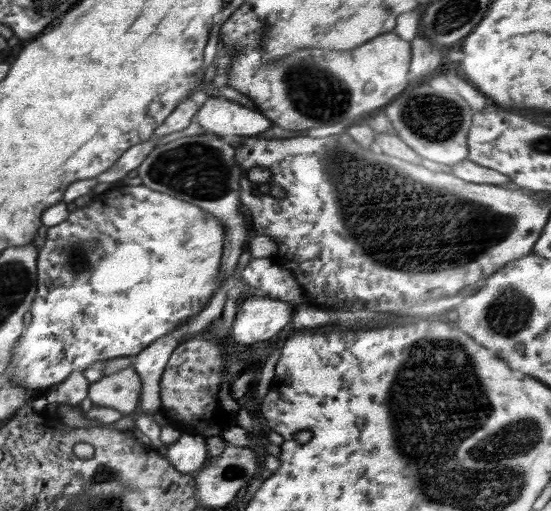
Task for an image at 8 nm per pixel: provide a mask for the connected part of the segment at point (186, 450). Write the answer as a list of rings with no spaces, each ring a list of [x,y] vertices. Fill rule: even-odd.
[[[182,434],[179,439],[166,445],[166,459],[181,474],[195,474],[208,460],[206,439],[200,434]]]

